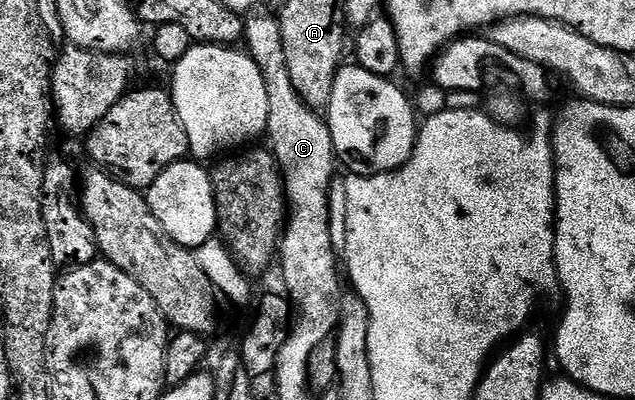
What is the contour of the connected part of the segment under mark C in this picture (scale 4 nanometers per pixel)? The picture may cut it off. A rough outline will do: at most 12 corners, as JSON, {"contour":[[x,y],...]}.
{"contour":[[277,16],[246,21],[288,206],[292,320],[275,378],[308,369],[340,316],[329,124],[292,87]]}

